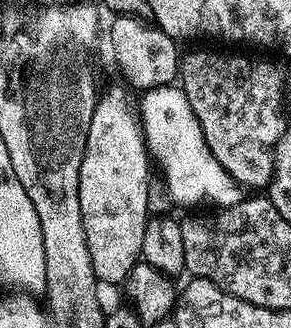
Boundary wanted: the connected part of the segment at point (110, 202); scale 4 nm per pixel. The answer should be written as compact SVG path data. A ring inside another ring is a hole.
M124 85L121 86L100 91L97 107L91 116L91 128L87 132L83 164L79 168L79 212L83 212L83 232L87 232L87 252L91 252L91 268L101 284L124 283L133 265L141 258L143 232L151 217L147 208L151 155L145 145L145 131L141 128L138 107L134 99L133 102L129 99L130 91Z

